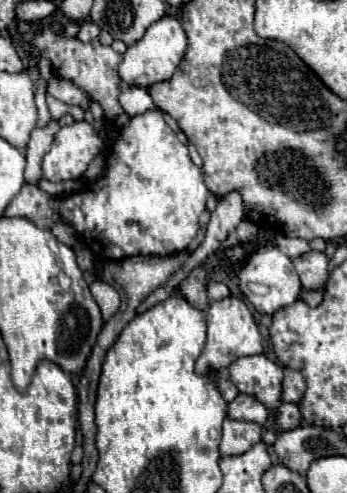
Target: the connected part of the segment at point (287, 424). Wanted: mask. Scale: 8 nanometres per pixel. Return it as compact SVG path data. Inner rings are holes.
M282 404L278 414L276 414L276 422L274 422L274 430L276 432L284 432L284 430L294 430L302 424L302 414L298 404Z

